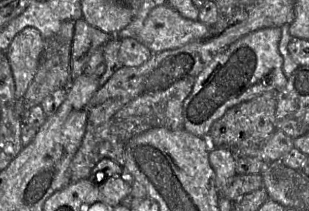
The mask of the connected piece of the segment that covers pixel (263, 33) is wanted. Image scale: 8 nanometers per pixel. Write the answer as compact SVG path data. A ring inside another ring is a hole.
M268 27L253 31L216 55L198 76L184 102L184 129L191 134L208 138L213 123L230 108L270 91L279 91L287 83L283 72L284 59L279 52L282 31Z

